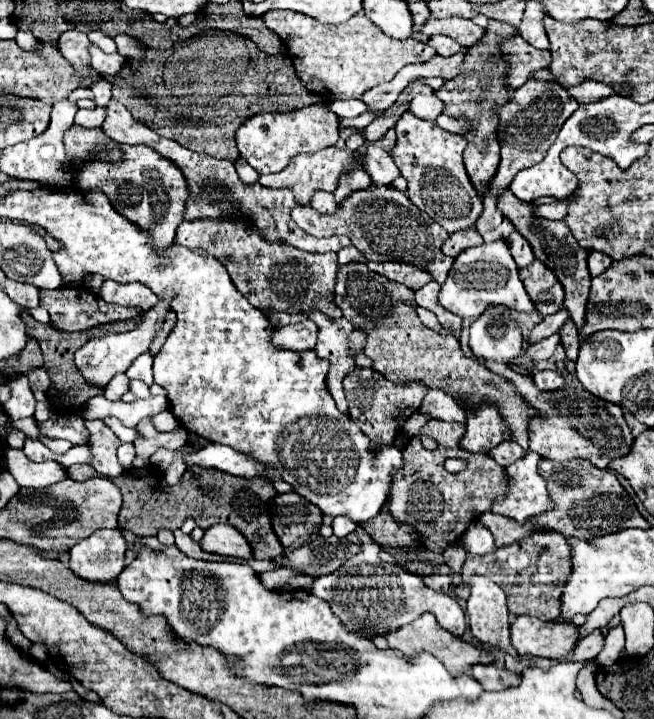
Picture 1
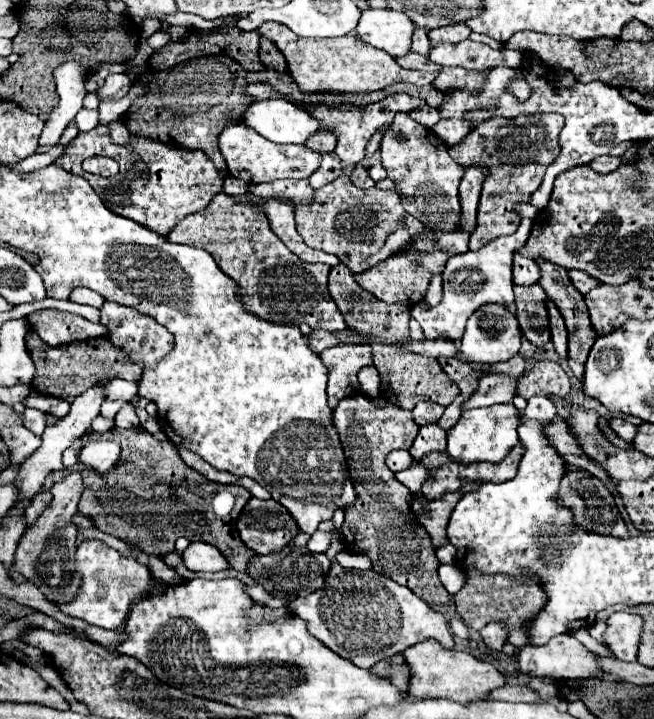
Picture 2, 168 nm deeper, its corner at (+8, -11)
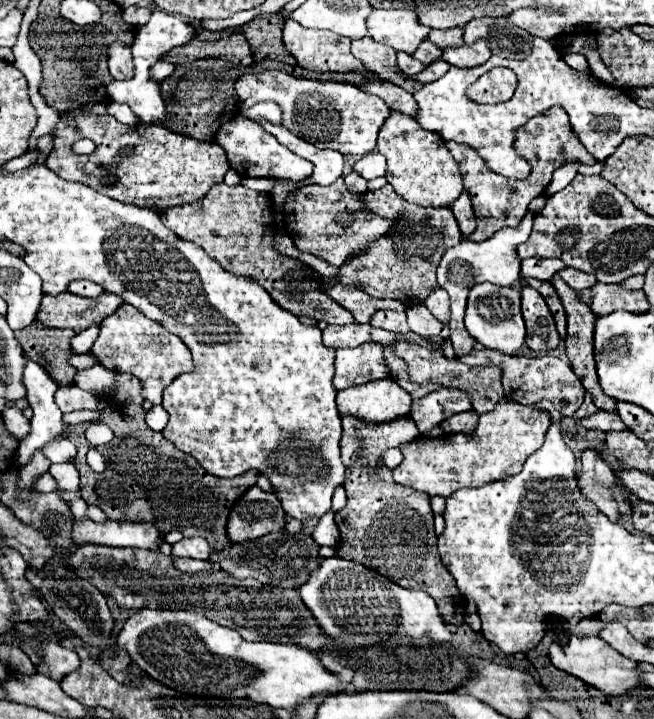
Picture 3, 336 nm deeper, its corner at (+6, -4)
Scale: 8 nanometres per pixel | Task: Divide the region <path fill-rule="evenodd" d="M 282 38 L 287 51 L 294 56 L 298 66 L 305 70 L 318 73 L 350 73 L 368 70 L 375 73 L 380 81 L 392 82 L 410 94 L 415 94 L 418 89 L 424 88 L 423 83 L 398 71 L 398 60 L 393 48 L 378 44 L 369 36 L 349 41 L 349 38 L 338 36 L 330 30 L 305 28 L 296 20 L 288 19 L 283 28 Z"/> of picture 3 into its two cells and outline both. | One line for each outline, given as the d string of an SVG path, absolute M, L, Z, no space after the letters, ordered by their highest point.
M296 20L285 22L283 33L285 48L294 56L299 67L318 73L350 73L366 71L362 60L353 56L349 38L338 36L335 32L324 29L310 29L301 26Z
M366 36L350 41L350 49L353 56L362 60L366 69L375 73L380 81L392 82L410 94L415 94L418 89L424 88L423 83L398 71L398 60L393 48L378 44L371 37Z

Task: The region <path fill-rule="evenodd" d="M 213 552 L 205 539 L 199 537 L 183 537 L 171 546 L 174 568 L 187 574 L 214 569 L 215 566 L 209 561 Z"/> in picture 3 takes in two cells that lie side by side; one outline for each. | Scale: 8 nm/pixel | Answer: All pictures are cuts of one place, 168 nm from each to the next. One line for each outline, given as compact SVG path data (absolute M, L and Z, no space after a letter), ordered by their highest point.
M199 537L185 538L171 546L171 557L188 557L201 561L209 561L213 548Z
M178 557L173 558L174 568L187 574L194 574L202 571L214 569L215 566L210 561L201 561L194 558Z

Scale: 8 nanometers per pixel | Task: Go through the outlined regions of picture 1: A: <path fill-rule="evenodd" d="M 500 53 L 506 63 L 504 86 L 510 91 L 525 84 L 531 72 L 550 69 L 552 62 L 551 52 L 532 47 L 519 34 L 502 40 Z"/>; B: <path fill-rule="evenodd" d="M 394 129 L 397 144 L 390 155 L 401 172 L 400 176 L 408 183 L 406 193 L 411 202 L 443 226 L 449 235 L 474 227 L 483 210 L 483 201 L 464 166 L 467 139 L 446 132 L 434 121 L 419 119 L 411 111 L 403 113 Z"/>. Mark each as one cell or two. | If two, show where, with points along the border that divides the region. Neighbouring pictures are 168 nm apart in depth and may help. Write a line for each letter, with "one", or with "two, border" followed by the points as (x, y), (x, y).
A: one
B: one

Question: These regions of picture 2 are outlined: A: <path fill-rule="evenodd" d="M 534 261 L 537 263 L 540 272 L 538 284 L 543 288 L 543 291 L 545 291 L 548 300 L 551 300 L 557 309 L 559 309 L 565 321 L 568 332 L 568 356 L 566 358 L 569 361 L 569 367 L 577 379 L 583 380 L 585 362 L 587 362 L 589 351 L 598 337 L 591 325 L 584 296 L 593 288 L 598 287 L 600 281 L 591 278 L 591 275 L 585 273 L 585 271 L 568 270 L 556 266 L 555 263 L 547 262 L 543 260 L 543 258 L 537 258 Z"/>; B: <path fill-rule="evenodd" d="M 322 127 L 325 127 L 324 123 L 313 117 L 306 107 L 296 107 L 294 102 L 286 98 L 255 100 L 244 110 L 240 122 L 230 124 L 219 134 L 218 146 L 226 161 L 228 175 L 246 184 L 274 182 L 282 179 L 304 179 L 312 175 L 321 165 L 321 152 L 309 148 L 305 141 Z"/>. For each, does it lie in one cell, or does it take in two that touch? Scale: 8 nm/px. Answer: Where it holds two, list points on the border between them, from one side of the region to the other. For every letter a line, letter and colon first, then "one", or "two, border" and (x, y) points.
A: two, border (569, 270), (570, 282), (583, 296)
B: two, border (240, 121), (277, 143), (304, 144)

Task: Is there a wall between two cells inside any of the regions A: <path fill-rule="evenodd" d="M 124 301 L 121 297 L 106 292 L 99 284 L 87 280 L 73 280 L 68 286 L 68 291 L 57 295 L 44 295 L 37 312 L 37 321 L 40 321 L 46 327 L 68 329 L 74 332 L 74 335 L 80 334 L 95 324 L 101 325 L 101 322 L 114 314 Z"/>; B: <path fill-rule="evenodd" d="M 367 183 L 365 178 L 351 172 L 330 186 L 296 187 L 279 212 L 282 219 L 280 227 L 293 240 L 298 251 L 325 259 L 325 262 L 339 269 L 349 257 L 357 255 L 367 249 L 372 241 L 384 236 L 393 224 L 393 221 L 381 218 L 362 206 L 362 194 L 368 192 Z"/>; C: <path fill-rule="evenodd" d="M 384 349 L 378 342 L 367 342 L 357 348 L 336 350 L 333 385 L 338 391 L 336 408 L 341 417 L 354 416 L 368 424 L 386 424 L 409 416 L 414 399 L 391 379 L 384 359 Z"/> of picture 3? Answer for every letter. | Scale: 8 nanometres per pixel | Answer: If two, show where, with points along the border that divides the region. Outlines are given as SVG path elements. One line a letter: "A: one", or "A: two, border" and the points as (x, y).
A: two, border (103, 290), (94, 297), (84, 297), (67, 291)
B: two, border (344, 177), (344, 185), (350, 191), (361, 195)
C: two, border (390, 377), (349, 385), (338, 391)

